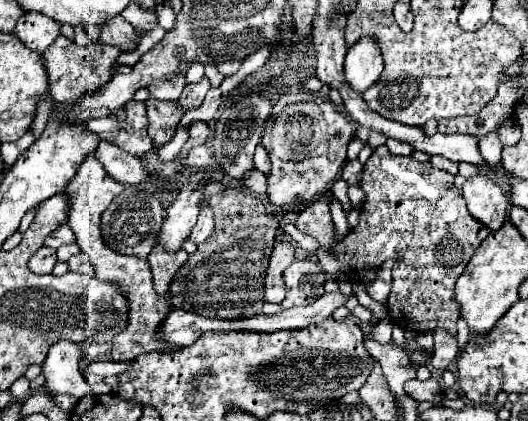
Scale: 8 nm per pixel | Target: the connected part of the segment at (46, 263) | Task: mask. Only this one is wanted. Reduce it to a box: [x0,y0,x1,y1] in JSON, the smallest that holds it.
[28,247,56,273]

